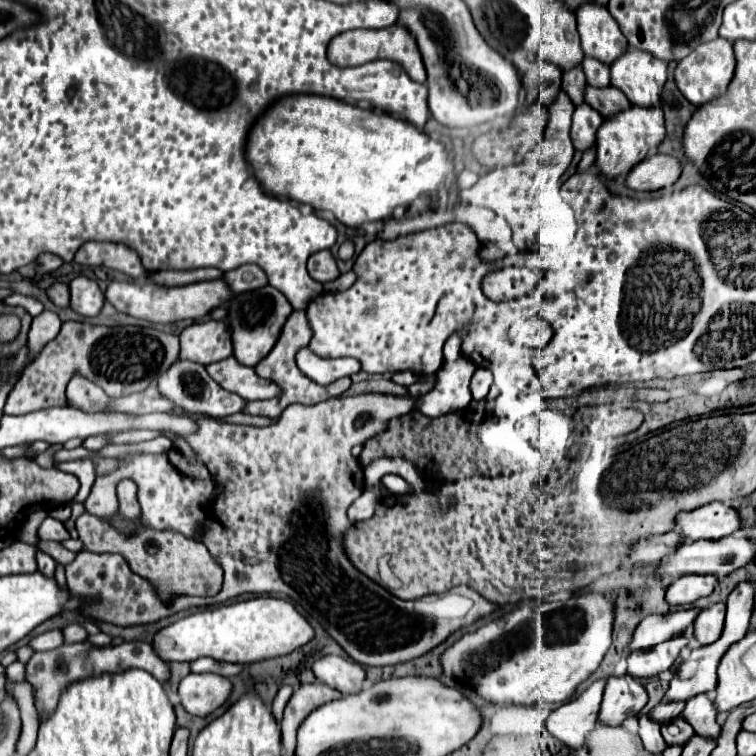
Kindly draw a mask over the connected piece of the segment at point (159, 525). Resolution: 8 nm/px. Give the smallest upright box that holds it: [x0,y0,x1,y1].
[66,311,496,667]

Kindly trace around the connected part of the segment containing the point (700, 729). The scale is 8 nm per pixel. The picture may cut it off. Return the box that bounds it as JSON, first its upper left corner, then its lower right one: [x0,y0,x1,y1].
[682,695,720,739]

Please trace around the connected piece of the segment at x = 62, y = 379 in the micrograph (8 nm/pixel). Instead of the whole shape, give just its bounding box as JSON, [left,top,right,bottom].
[6,321,180,415]

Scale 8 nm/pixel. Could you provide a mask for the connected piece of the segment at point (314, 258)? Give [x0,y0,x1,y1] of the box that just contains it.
[308,251,340,283]

